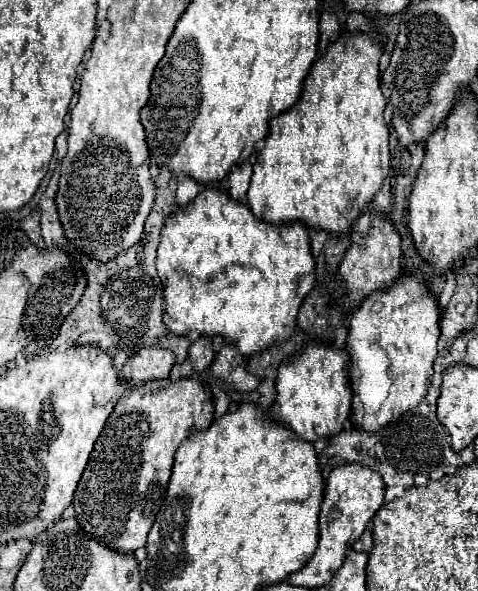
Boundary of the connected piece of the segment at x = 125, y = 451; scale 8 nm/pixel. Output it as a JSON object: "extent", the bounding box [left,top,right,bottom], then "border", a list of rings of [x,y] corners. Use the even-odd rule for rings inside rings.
{"extent":[73,379,213,553],"border":[[[179,379],[175,383],[167,381],[149,381],[141,387],[133,387],[125,391],[121,401],[115,405],[109,421],[105,423],[105,429],[101,431],[97,445],[93,449],[93,455],[89,459],[89,465],[85,467],[85,473],[77,485],[73,507],[75,507],[75,519],[81,523],[85,531],[91,531],[91,527],[97,525],[97,533],[93,535],[99,539],[101,545],[109,549],[117,549],[121,553],[133,553],[139,547],[145,547],[147,533],[161,509],[173,455],[193,431],[203,431],[213,421],[213,399],[205,393],[203,385],[195,379]]]}

